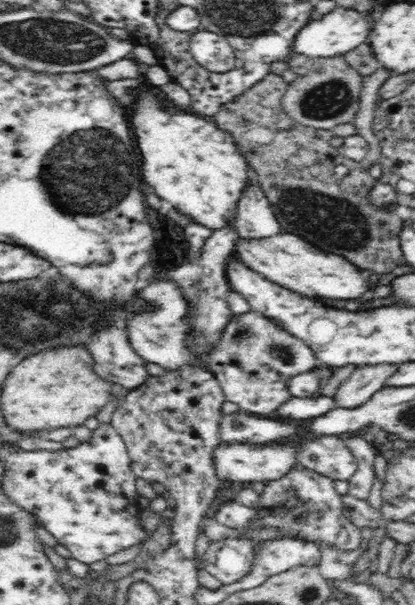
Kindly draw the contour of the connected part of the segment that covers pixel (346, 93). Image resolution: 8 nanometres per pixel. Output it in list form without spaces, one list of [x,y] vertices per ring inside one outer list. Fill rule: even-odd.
[[[343,56],[314,59],[309,73],[297,76],[291,84],[288,84],[281,98],[281,108],[295,123],[331,131],[338,124],[353,122],[359,110],[362,86],[363,75],[353,69]]]

